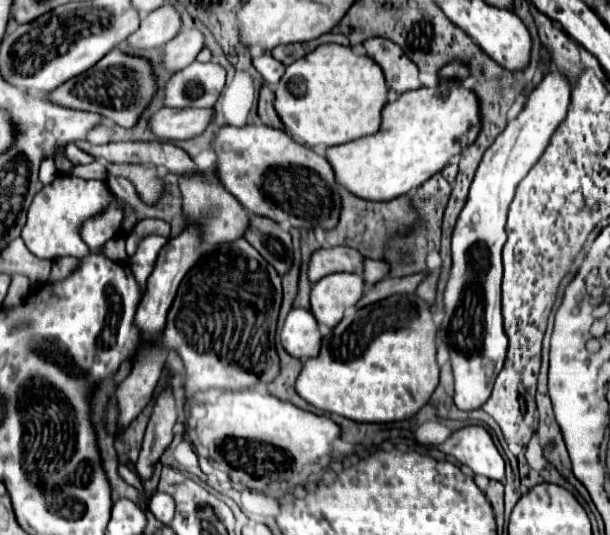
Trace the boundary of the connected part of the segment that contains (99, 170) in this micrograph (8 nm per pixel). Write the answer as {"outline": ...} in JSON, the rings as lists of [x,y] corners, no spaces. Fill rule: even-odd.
{"outline":[[[94,160],[92,164],[86,164],[86,166],[74,166],[70,172],[70,176],[80,176],[84,180],[88,178],[96,178],[96,180],[106,180],[106,166],[98,160]]]}

